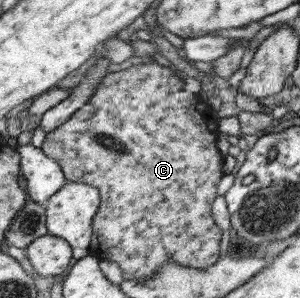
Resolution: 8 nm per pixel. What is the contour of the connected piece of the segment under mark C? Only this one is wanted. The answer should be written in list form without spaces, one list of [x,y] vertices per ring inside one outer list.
[[[151,59],[135,60],[128,67],[107,73],[100,83],[93,89],[91,96],[85,104],[75,109],[57,128],[45,133],[45,137],[40,146],[41,152],[53,159],[61,169],[67,181],[76,181],[98,190],[100,200],[96,213],[91,221],[92,240],[88,248],[88,256],[97,261],[113,261],[121,269],[121,276],[125,280],[145,280],[153,277],[157,269],[165,263],[177,263],[191,269],[205,269],[210,265],[215,265],[219,258],[219,242],[223,230],[215,226],[211,217],[210,205],[217,196],[215,188],[219,179],[223,176],[221,165],[223,157],[215,147],[217,138],[217,117],[216,111],[199,99],[198,95],[183,91],[183,81],[175,75],[170,67],[159,66]]]

